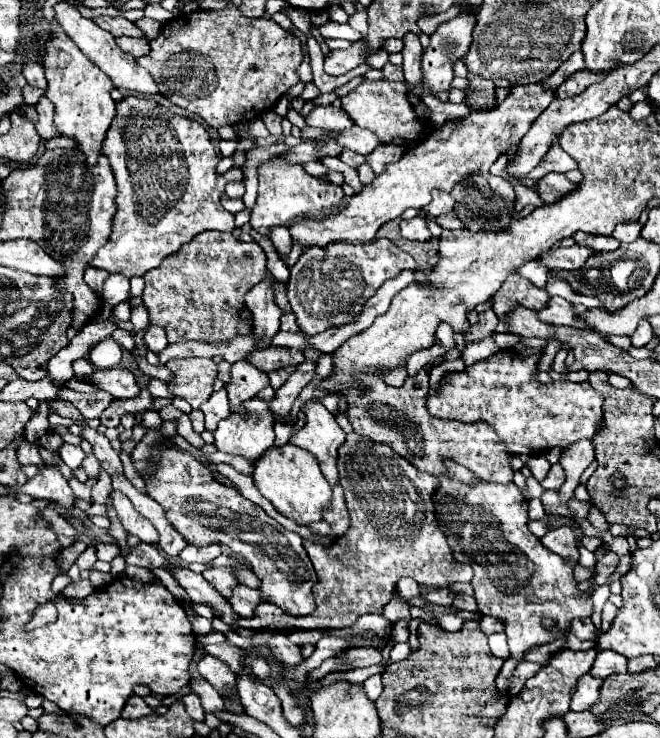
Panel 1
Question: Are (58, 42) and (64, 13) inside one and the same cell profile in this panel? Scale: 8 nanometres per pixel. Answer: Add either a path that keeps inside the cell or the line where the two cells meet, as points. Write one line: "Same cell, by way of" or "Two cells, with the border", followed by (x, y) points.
Two cells, with the border (55, 19), (63, 28), (65, 34), (77, 44), (78, 49), (87, 58), (92, 59), (109, 76), (110, 81), (113, 81), (114, 87)

